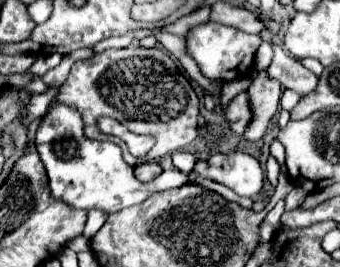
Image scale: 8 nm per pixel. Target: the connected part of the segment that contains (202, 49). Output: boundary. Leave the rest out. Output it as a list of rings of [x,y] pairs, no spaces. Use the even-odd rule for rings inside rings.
[[[212,20],[190,28],[184,40],[186,40],[186,54],[190,54],[196,60],[202,76],[206,76],[208,80],[220,80],[220,82],[244,78],[246,72],[242,68],[254,68],[256,50],[262,44],[260,34],[246,36],[246,32],[242,32],[234,26],[224,26],[224,24],[218,24]],[[254,38],[256,38],[256,42],[254,42]]]

